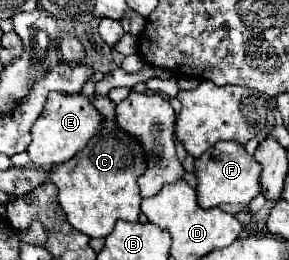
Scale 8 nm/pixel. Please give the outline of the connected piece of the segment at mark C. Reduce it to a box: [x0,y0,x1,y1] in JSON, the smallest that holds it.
[50,128,146,238]

